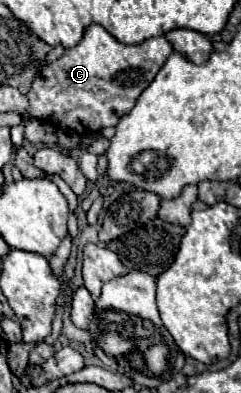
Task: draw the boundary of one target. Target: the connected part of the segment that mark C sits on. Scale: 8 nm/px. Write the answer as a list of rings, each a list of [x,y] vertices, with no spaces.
[[[91,24],[77,46],[69,48],[35,78],[27,94],[31,104],[27,114],[77,134],[95,134],[101,128],[115,126],[119,118],[135,106],[135,100],[153,82],[171,52],[173,46],[165,36],[155,36],[129,46],[115,40],[103,26]]]

